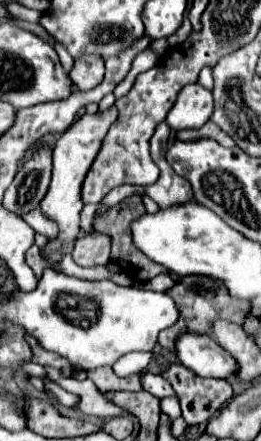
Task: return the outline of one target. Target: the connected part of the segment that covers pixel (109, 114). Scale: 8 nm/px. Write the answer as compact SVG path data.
M110 106L104 112L94 112L88 114L84 112L56 142L54 146L54 170L52 170L52 182L50 182L50 190L44 196L44 200L40 202L40 208L46 216L50 216L52 220L56 220L56 224L60 226L60 234L56 240L50 240L46 252L50 254L52 262L62 260L64 252L72 252L72 244L74 240L80 236L80 210L82 210L82 200L80 200L80 184L92 164L92 160L96 158L102 140L108 132L108 128L114 124L114 120L118 118L118 110L116 106Z

